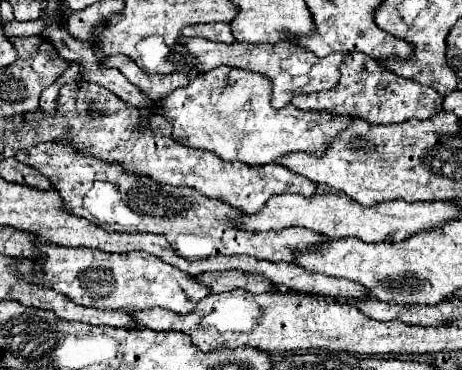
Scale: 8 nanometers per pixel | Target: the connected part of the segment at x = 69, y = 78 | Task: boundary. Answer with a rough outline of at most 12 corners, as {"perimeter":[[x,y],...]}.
{"perimeter":[[69,64],[69,70],[55,82],[57,88],[63,84],[81,80],[83,66]]}

